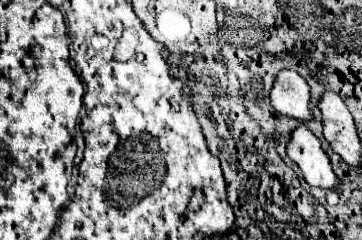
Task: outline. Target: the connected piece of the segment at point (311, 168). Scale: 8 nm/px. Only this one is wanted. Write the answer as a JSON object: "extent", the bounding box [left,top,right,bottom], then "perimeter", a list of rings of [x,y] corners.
{"extent":[287,124,339,188],"perimeter":[[[299,124],[291,132],[291,140],[287,144],[287,156],[299,166],[305,182],[317,188],[335,188],[339,186],[339,178],[331,170],[329,156],[321,148],[321,142],[307,128],[307,124]]]}

